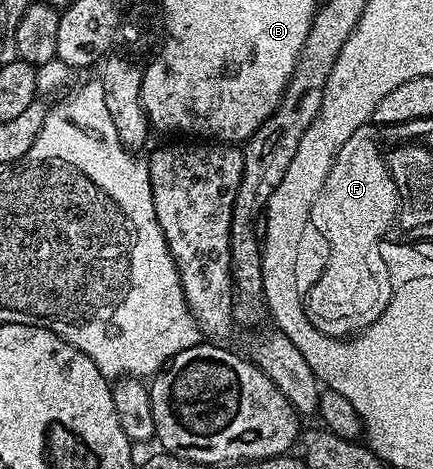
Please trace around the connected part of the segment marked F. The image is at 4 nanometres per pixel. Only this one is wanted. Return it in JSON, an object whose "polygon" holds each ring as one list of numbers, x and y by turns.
{"polygon":[[370,124,361,126,352,132,352,136,348,136,348,140,344,140,328,172,326,183,310,209,311,222,330,246,330,255,323,274,305,291,306,315,310,323,329,338,345,339,365,330,381,316,384,308,388,308,396,289,395,279,383,271,381,262,378,262,377,255,374,254,374,238,382,233,394,210,394,190,391,190,393,182,388,177,390,166,378,155,378,142,374,139,373,129,375,127]]}

